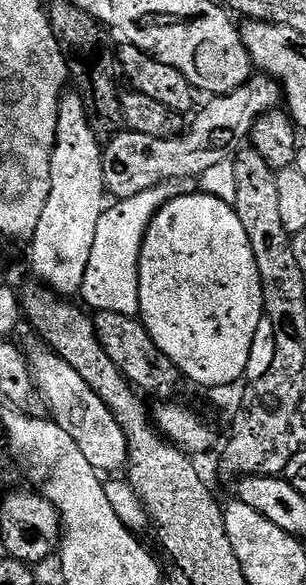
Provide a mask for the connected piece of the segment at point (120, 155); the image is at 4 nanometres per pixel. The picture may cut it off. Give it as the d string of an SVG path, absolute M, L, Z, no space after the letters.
M254 75L242 87L223 95L213 96L204 105L189 133L181 137L155 137L131 131L120 131L103 146L104 187L109 198L130 199L142 191L150 191L163 181L183 182L184 177L198 179L214 163L229 160L251 138L252 129L264 114L269 114L282 101L280 82L267 75Z

